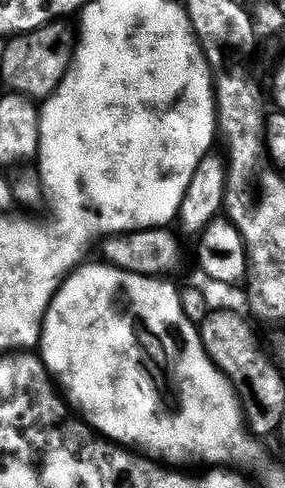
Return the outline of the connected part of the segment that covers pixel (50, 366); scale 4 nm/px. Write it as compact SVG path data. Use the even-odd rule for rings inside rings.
M99 263L99 265L83 264L62 282L61 287L54 294L50 310L46 312L40 342L42 362L46 364L46 370L50 372L51 378L60 386L65 400L73 408L75 405L82 412L79 413L81 420L85 421L96 432L101 433L108 441L115 442L122 447L129 447L131 450L149 457L152 461L165 463L170 467L210 465L209 467L237 467L242 471L258 469L262 465L262 449L258 446L260 444L259 438L248 428L242 403L238 400L238 393L234 390L234 386L215 367L214 360L206 354L199 326L191 323L188 315L184 315L184 307L180 307L179 286L174 286L172 282L173 280L170 279L155 279L136 275L105 263Z

